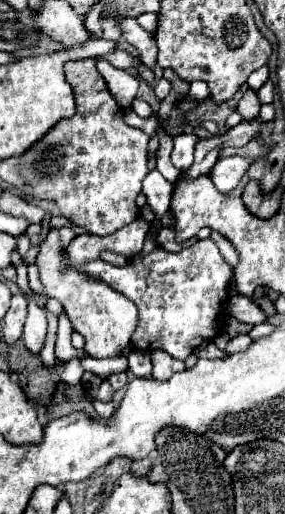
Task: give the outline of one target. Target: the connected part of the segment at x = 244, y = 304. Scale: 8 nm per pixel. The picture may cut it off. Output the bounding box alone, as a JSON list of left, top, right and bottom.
[230,294,268,324]

